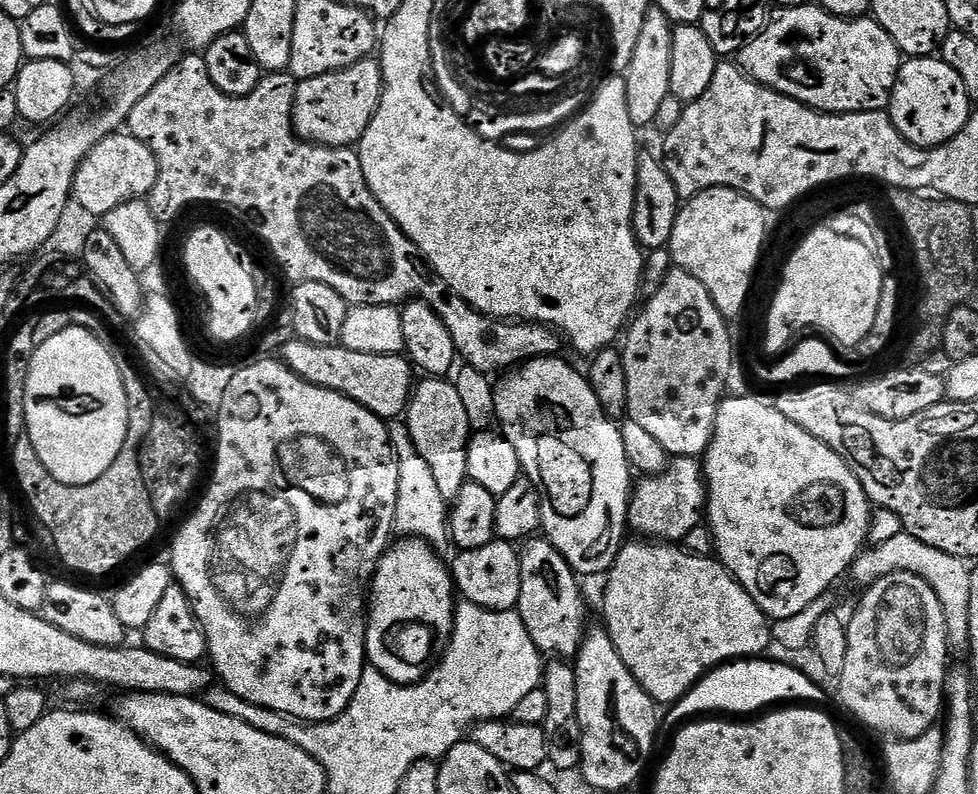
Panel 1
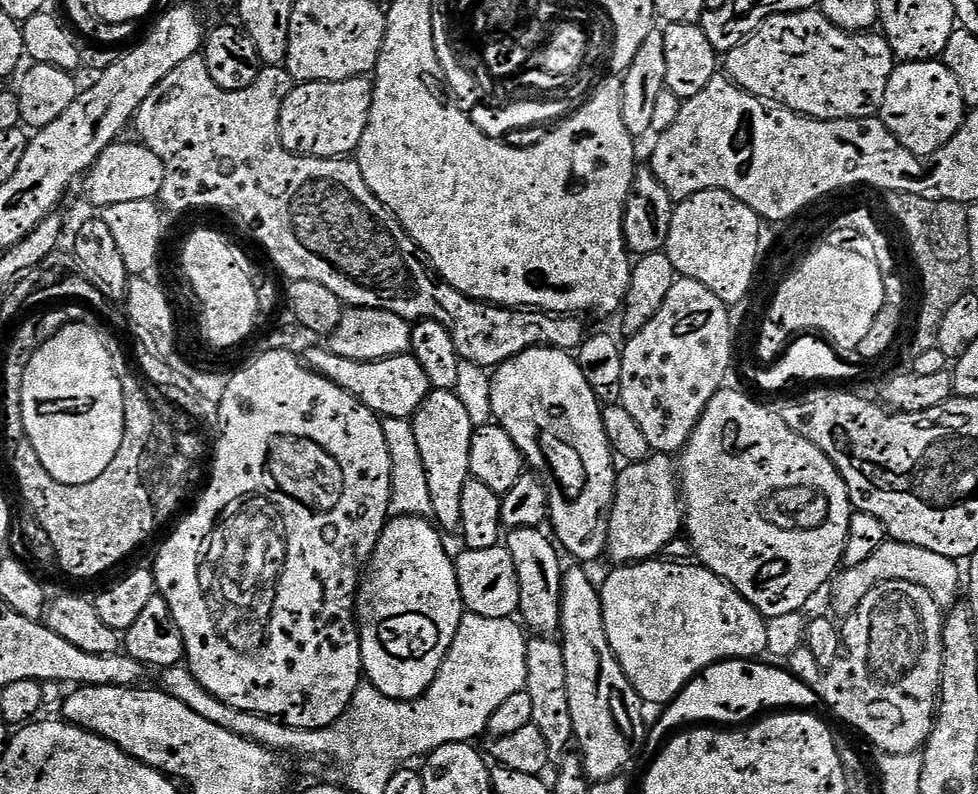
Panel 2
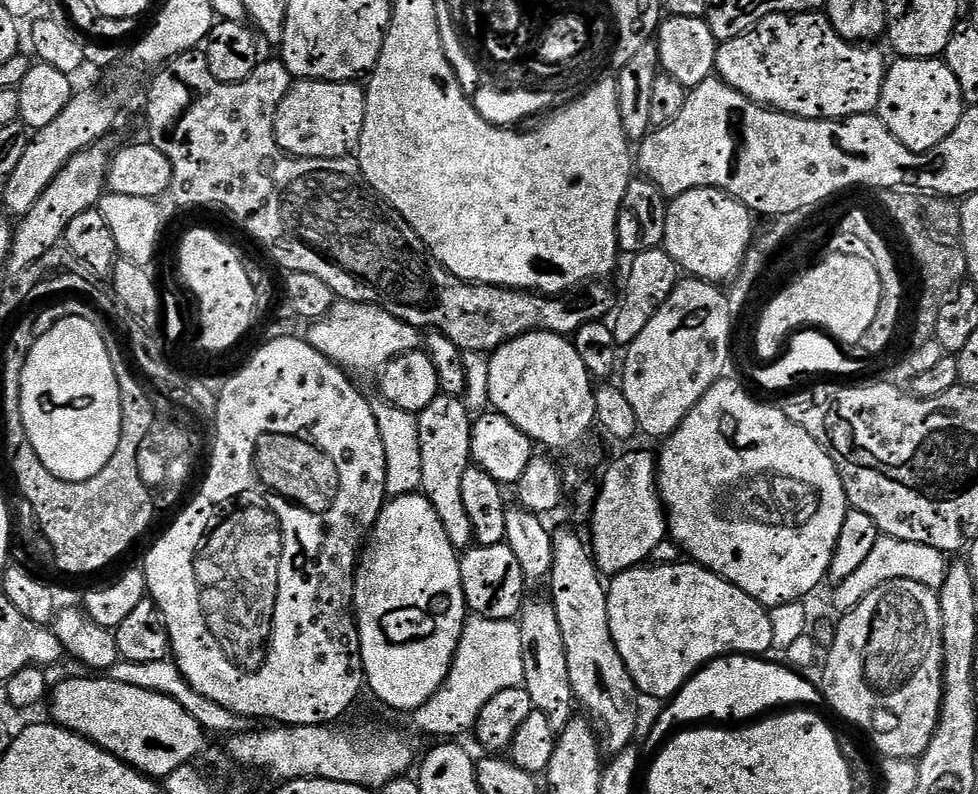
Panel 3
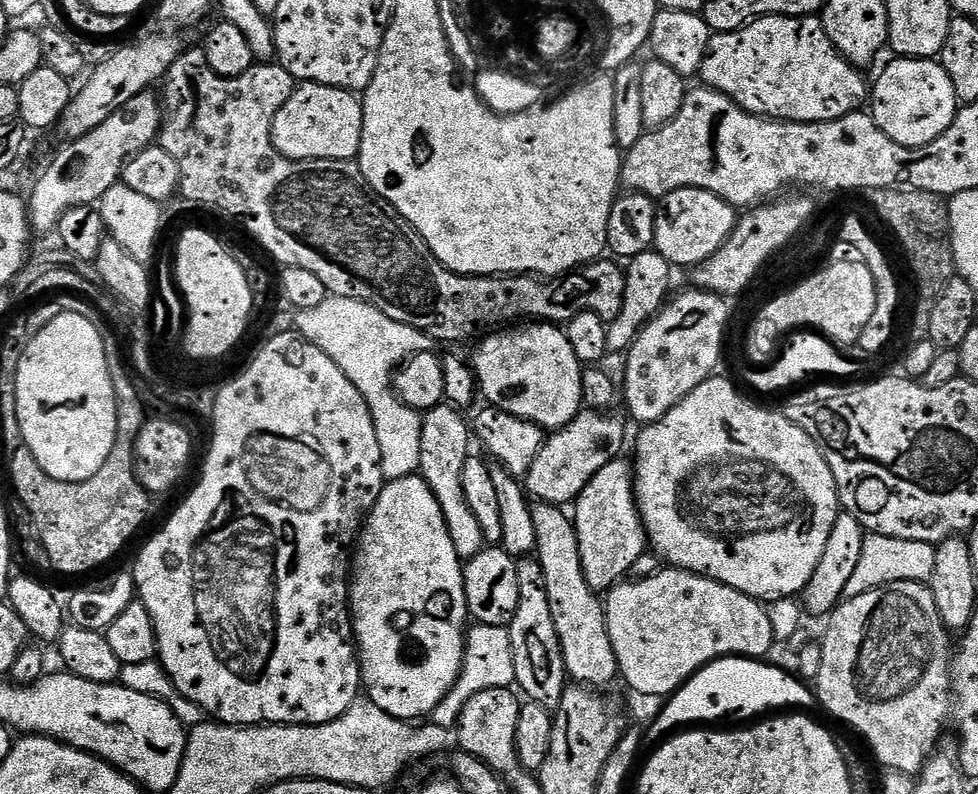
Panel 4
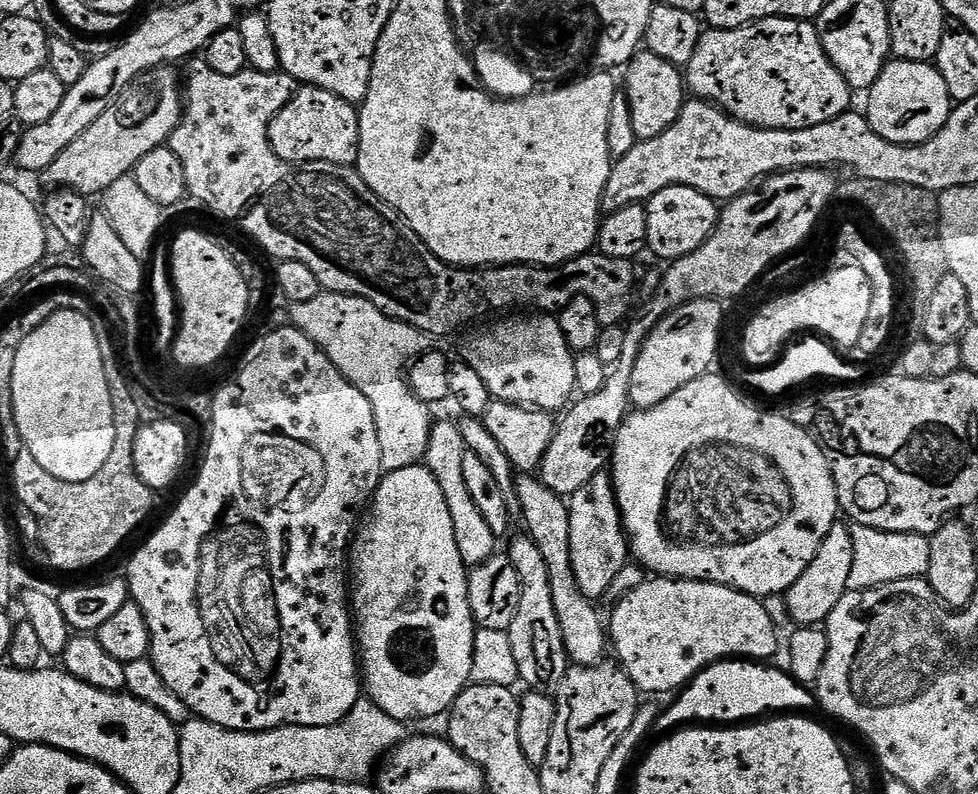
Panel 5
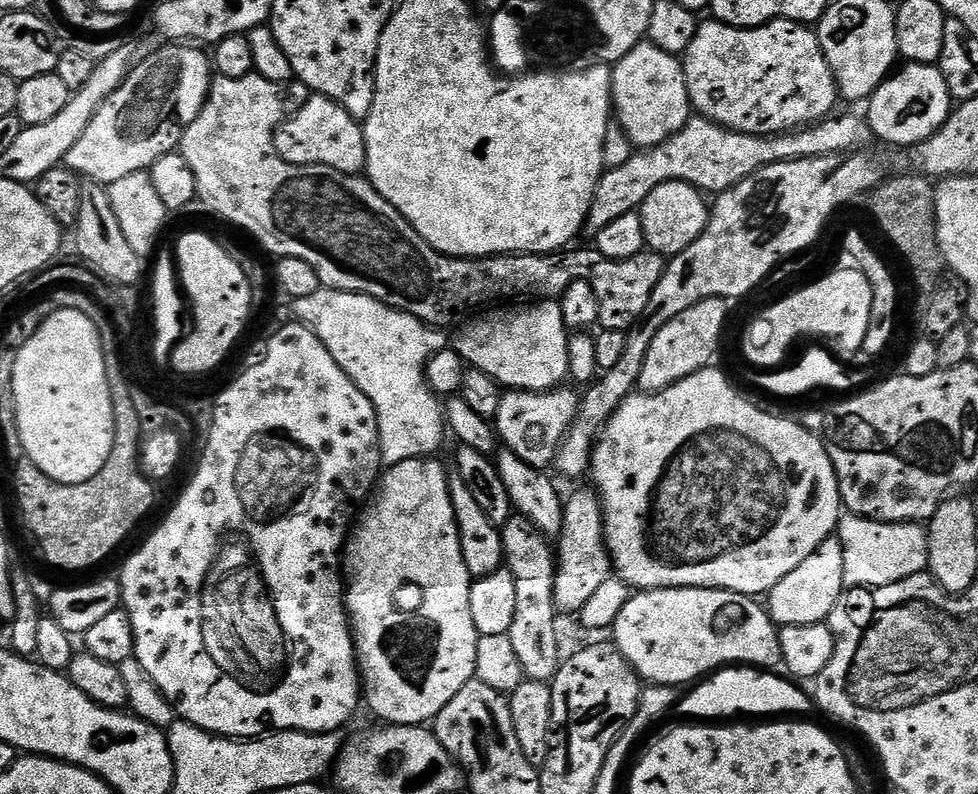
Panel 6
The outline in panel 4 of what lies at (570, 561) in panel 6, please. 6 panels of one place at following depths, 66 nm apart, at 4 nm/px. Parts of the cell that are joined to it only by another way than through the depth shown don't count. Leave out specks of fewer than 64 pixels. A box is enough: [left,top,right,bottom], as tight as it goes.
[574,458,649,594]

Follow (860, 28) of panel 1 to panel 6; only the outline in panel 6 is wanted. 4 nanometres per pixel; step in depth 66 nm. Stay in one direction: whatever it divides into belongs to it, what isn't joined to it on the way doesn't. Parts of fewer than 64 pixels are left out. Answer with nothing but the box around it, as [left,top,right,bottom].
[682,18,841,136]

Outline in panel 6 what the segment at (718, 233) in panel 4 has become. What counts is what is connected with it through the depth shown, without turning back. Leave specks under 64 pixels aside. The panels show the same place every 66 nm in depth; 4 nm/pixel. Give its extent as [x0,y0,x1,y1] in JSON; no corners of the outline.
[639,180,710,258]

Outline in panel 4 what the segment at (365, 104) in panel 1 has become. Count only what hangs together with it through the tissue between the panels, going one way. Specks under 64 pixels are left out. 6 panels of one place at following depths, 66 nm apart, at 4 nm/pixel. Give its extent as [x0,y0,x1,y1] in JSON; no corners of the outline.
[272,82,364,160]

